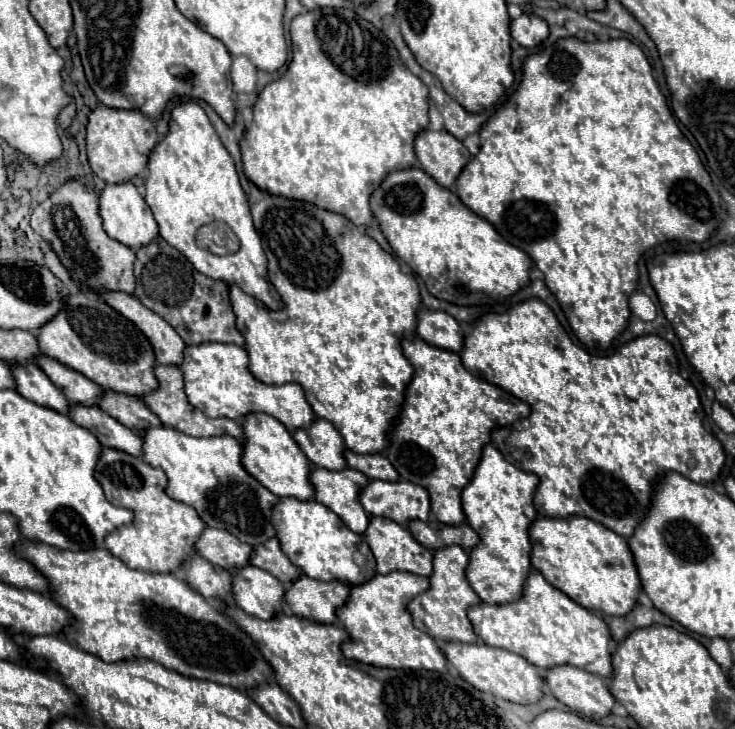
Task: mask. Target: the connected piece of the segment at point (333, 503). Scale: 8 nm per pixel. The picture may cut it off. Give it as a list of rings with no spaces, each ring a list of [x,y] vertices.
[[[313,468],[311,472],[315,500],[333,510],[353,532],[361,536],[369,526],[369,516],[357,500],[357,488],[365,488],[367,482],[369,478],[353,468],[345,468],[341,472]]]

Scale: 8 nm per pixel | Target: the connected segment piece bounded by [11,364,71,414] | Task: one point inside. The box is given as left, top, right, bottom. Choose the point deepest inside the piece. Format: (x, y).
(32, 383)

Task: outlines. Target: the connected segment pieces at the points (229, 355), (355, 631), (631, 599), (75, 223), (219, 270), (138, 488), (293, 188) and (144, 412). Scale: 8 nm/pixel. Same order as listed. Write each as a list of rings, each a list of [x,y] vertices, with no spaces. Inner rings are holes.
[[[199,344],[185,348],[185,360],[181,364],[185,374],[185,392],[195,408],[201,408],[205,416],[225,416],[231,420],[243,420],[251,412],[263,412],[275,416],[289,432],[309,428],[315,420],[315,412],[305,400],[299,384],[267,386],[259,382],[247,368],[247,352],[235,344]]]
[[[409,572],[377,574],[371,582],[351,588],[351,596],[343,608],[339,608],[339,622],[351,636],[351,642],[343,644],[343,654],[351,660],[371,664],[377,668],[403,668],[403,670],[447,670],[447,658],[439,644],[425,632],[413,626],[413,618],[407,604],[429,590],[429,580],[425,576]]]
[[[581,516],[565,520],[537,518],[529,528],[529,536],[533,544],[533,568],[571,600],[605,616],[625,616],[635,608],[643,588],[625,538]]]
[[[67,182],[35,208],[31,216],[31,228],[41,242],[51,246],[51,250],[59,256],[61,264],[71,272],[71,278],[81,292],[89,296],[95,296],[93,292],[103,290],[133,294],[135,252],[105,234],[101,216],[97,212],[97,200],[97,194],[81,182]]]
[[[183,102],[173,108],[169,134],[153,150],[147,168],[145,202],[159,224],[161,238],[175,246],[201,274],[211,280],[223,280],[227,286],[239,286],[245,294],[261,300],[269,310],[281,310],[281,296],[273,290],[271,282],[267,282],[267,256],[261,238],[255,232],[249,200],[239,184],[235,162],[199,104]],[[216,220],[225,222],[235,232],[241,242],[239,252],[215,256],[195,244],[195,232],[203,224]]]
[[[103,448],[95,476],[111,504],[135,512],[133,524],[121,526],[105,538],[107,550],[135,570],[169,574],[183,568],[183,562],[197,552],[195,542],[205,530],[205,522],[197,516],[195,508],[189,508],[165,494],[165,472],[127,452]]]
[[[319,8],[319,10],[297,16],[291,22],[291,42],[293,42],[293,60],[291,60],[285,76],[271,82],[269,86],[265,86],[265,90],[259,94],[259,100],[253,106],[253,126],[247,128],[245,138],[241,140],[243,172],[259,190],[263,190],[271,196],[285,196],[287,200],[309,202],[321,210],[329,210],[329,212],[335,212],[335,214],[349,218],[355,226],[369,226],[373,222],[369,198],[377,190],[377,184],[381,184],[381,180],[385,180],[385,176],[389,172],[395,172],[401,168],[411,168],[417,164],[413,142],[415,142],[415,136],[429,126],[429,114],[427,114],[429,112],[429,90],[399,60],[399,52],[395,50],[393,42],[381,30],[375,30],[373,24],[359,18],[353,10]]]
[[[103,392],[99,408],[105,410],[115,420],[119,420],[123,426],[137,430],[139,434],[145,432],[145,428],[161,424],[161,420],[145,406],[145,402],[141,402],[139,398],[133,398],[133,396]]]

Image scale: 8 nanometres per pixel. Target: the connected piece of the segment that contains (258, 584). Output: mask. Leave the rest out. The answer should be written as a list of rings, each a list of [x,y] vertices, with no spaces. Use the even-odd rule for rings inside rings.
[[[245,566],[233,574],[233,600],[235,604],[261,620],[271,620],[283,612],[285,586],[269,572]]]

